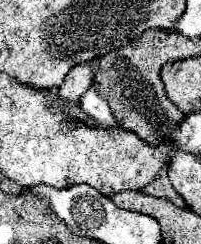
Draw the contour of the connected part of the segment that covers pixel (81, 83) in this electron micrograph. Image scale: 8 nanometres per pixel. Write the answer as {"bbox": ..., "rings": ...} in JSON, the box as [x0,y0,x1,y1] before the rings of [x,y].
{"bbox":[58,64,94,104],"rings":[[[78,64],[78,66],[74,66],[66,74],[66,80],[60,86],[60,90],[58,90],[60,98],[78,104],[80,98],[82,98],[82,94],[92,86],[92,74],[94,72],[92,72],[90,64]]]}

